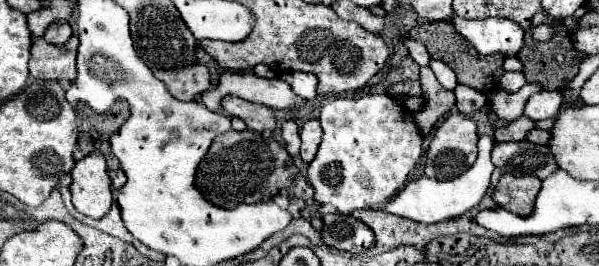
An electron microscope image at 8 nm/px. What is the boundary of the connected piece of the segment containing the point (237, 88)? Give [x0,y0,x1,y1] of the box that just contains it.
[200,71,306,111]

